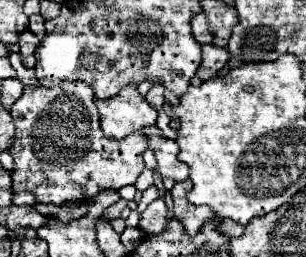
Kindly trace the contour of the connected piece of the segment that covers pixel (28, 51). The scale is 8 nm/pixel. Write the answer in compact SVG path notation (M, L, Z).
M22 31L20 33L20 41L18 41L18 45L20 45L20 55L22 55L22 63L26 65L26 67L34 67L36 65L36 57L34 57L34 51L36 51L36 47L40 45L40 41L38 41L38 37L32 33L32 31Z

